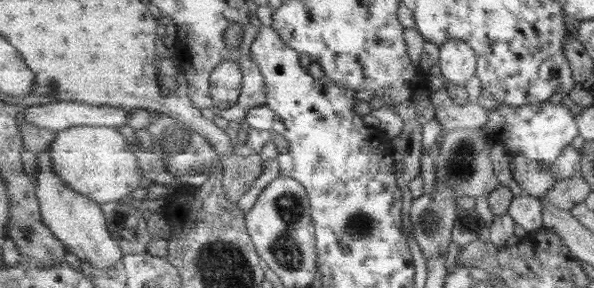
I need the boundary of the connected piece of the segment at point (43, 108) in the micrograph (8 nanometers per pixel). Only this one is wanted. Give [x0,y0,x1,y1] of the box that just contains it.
[21,101,130,133]

